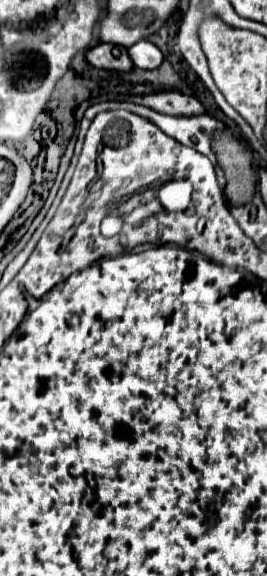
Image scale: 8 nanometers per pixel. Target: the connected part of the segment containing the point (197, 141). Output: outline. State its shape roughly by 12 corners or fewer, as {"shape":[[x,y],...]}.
{"shape":[[128,101],[94,104],[84,117],[127,109],[151,121],[169,137],[207,157],[207,139],[225,127],[211,115],[165,117]]}

